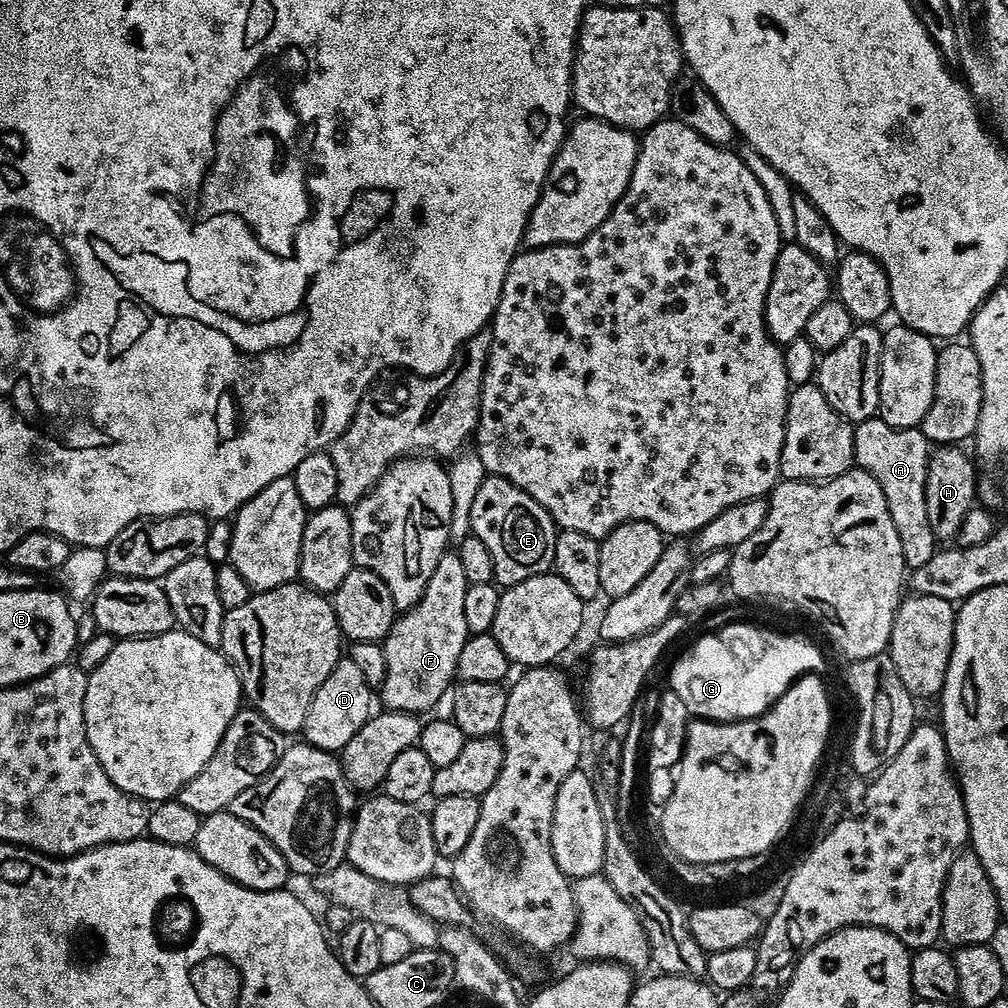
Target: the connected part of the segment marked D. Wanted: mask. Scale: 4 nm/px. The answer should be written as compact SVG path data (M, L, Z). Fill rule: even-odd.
M341 659L334 674L330 674L330 678L322 682L322 690L314 694L310 714L304 723L303 739L323 752L343 753L344 748L350 746L350 742L358 734L358 730L362 730L362 726L366 726L373 715L372 696L374 700L374 690L366 682L362 670L354 666L352 659Z

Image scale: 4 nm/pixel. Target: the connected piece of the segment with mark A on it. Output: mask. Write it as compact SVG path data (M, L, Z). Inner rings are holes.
M877 418L855 425L855 429L856 464L871 474L882 486L882 494L886 494L886 506L890 506L890 518L894 518L894 530L898 530L898 542L902 542L905 565L912 570L926 566L938 551L926 511L927 470L933 449L920 428L895 428Z

